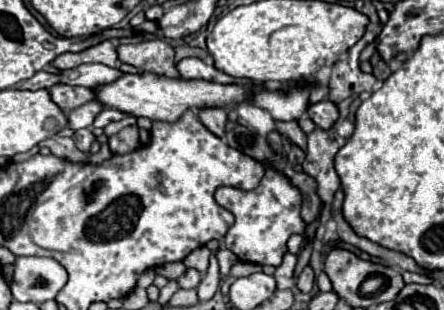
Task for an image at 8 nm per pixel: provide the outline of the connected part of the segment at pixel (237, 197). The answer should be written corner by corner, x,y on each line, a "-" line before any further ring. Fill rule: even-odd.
266,169
260,185
252,191
240,191
234,187
220,187
216,191
216,201
234,213
236,221
224,237
226,249
230,249
240,261
258,263
258,265
274,265
282,263
282,257
288,253
288,239
292,235
304,235
306,223
300,217
300,191
290,185
286,177
280,173

